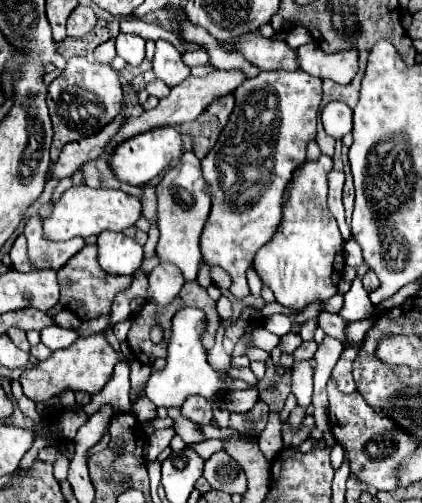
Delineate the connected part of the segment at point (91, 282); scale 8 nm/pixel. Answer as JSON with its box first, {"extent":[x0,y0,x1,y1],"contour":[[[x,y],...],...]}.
{"extent":[58,245,132,319],"contour":[[[86,245],[82,251],[78,251],[60,271],[58,271],[58,283],[60,283],[60,303],[72,311],[78,319],[94,319],[100,315],[108,315],[114,297],[124,291],[130,283],[132,277],[118,277],[118,275],[108,275],[96,259],[98,251],[96,245]]]}

